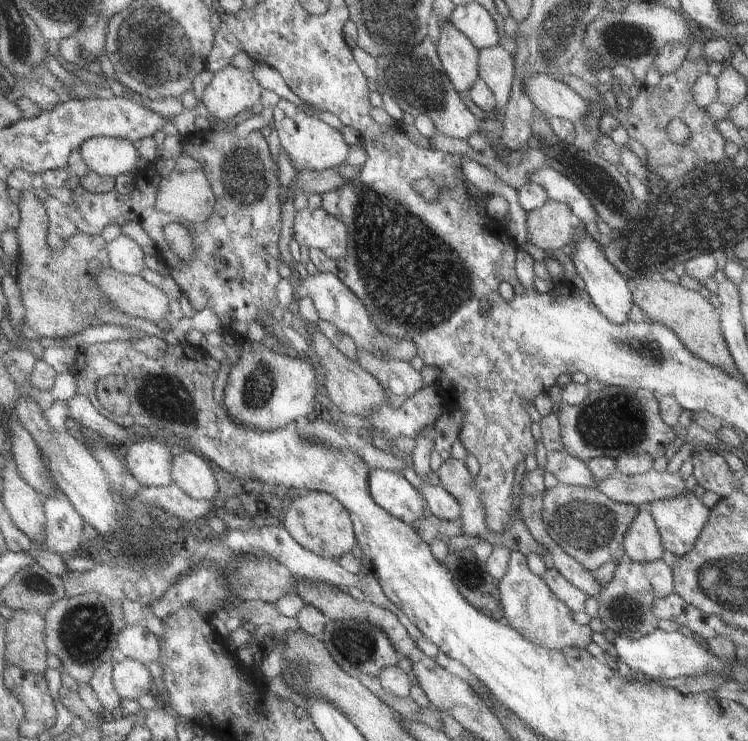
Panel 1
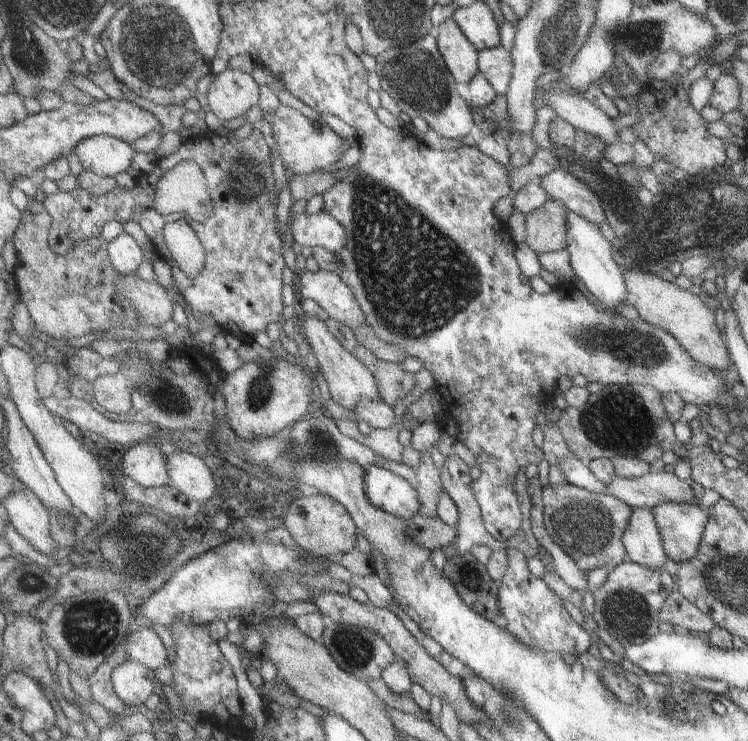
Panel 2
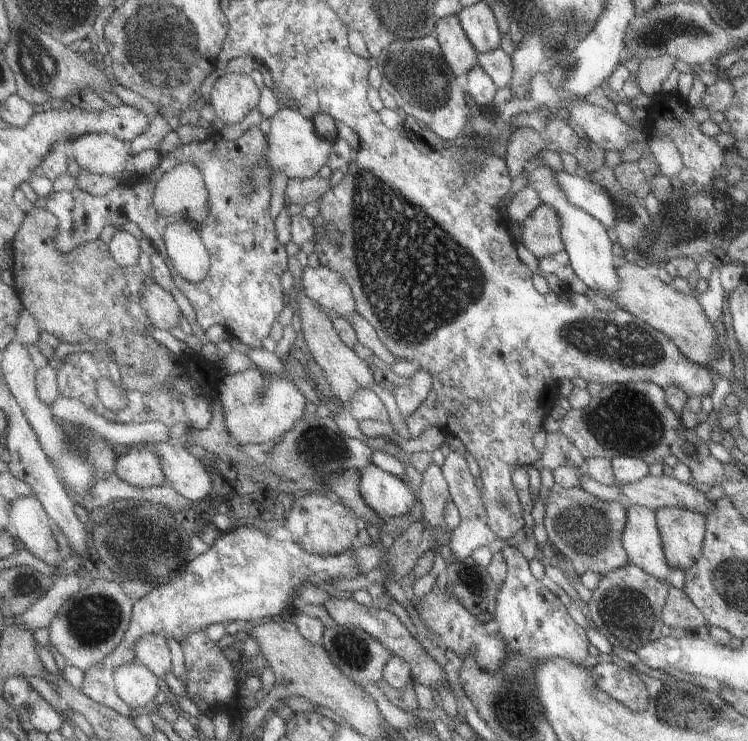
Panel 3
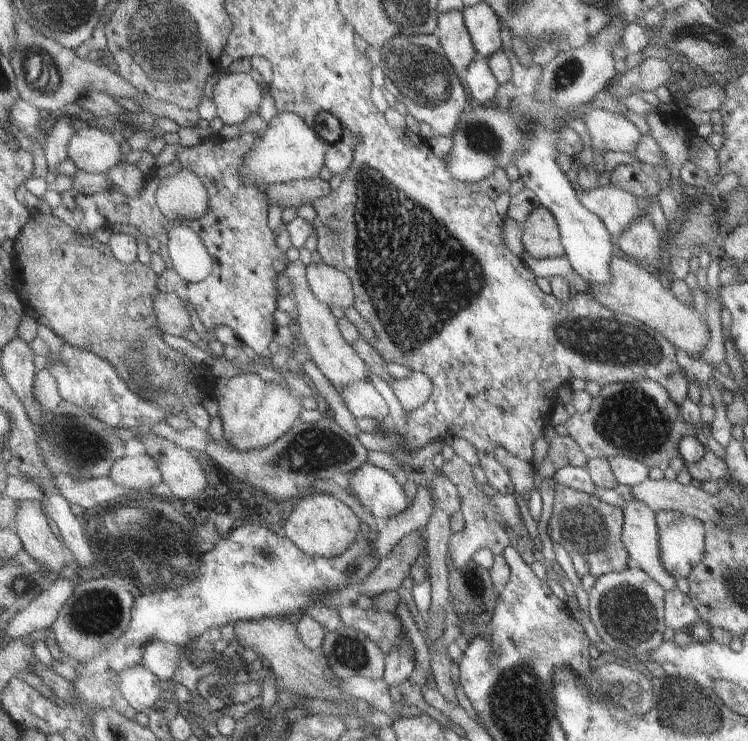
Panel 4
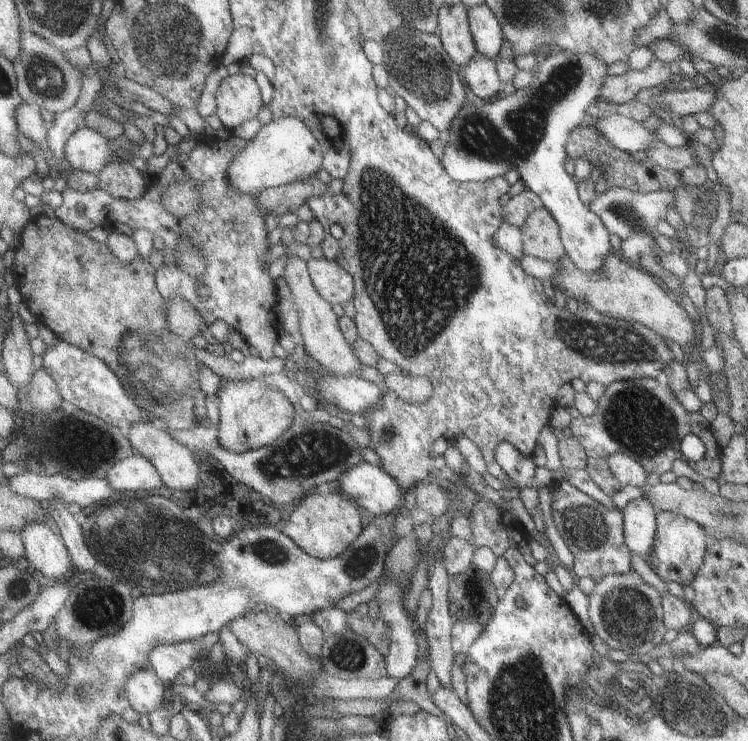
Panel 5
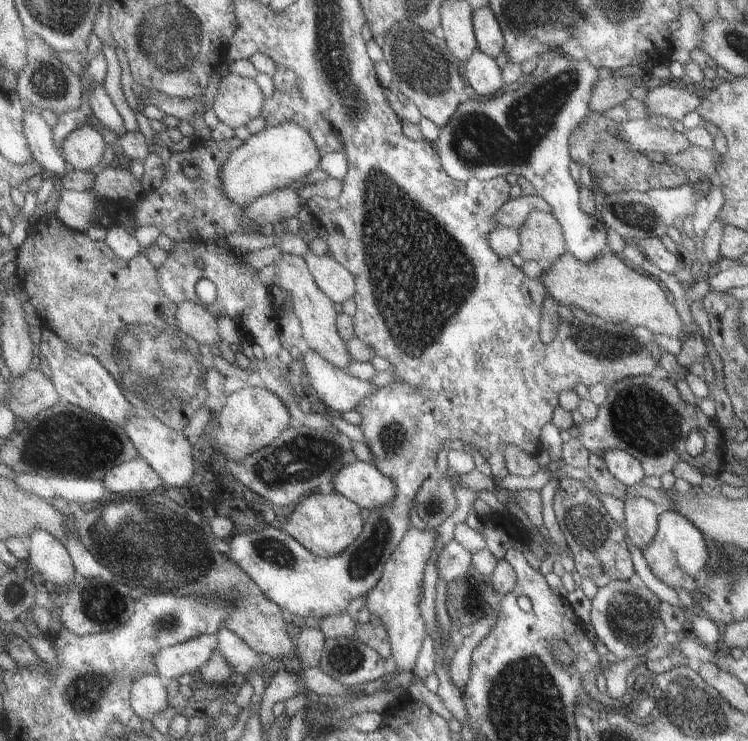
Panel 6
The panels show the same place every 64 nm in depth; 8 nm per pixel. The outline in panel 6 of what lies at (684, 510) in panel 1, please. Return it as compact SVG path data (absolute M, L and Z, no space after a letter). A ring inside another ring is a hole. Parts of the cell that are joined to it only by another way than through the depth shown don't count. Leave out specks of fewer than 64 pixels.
M660 509L655 534L641 549L651 574L667 586L681 591L693 592L696 588L695 579L706 567L709 558L709 542L702 532L682 514L671 509Z

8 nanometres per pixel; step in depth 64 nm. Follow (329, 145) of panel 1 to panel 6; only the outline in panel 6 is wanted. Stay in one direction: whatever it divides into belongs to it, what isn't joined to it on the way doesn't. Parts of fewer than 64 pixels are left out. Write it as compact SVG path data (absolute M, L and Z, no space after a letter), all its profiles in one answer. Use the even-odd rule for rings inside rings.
M292 122L279 123L272 127L263 127L244 140L224 164L220 179L224 193L238 207L247 207L269 191L275 191L289 183L296 185L299 178L315 170L319 159L316 146L301 125Z

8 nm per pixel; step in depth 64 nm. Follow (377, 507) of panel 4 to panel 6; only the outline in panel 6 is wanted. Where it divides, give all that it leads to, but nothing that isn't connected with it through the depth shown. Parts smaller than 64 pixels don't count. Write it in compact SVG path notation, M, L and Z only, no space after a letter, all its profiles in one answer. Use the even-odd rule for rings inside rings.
M360 460L344 464L329 484L333 491L367 510L387 504L394 497L392 482L373 463Z

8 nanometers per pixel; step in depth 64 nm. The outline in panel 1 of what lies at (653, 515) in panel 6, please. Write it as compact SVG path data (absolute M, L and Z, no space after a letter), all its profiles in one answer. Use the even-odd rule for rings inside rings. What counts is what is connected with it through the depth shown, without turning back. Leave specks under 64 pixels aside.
M638 511L622 537L624 554L632 562L662 558L664 549L655 524L647 512Z

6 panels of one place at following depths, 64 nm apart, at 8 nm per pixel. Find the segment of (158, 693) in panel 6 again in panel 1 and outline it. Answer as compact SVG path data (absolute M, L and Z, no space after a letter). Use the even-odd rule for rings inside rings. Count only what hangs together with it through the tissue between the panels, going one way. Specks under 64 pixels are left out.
M121 657L112 670L112 681L121 698L136 700L151 688L151 672L137 659Z

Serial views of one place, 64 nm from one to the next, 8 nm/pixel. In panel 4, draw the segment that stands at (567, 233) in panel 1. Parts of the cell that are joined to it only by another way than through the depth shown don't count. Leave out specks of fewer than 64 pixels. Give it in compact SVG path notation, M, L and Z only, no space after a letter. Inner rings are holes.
M539 206L521 223L523 251L533 259L559 256L563 253L555 218L551 212Z

